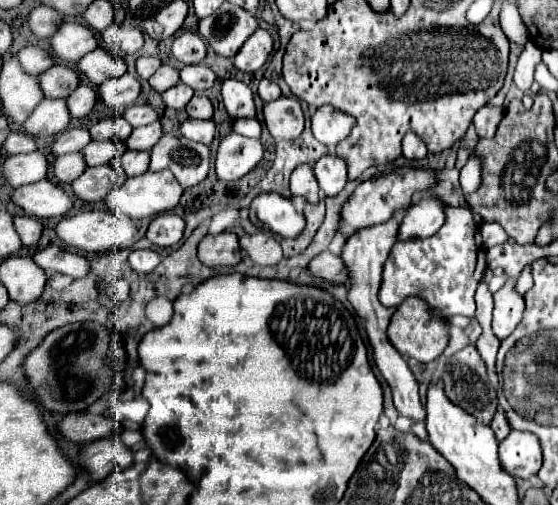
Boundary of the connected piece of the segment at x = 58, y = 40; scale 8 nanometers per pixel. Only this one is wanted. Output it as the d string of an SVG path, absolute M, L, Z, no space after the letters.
M64 22L50 42L56 56L66 62L78 62L98 46L94 32L88 26L76 22Z

